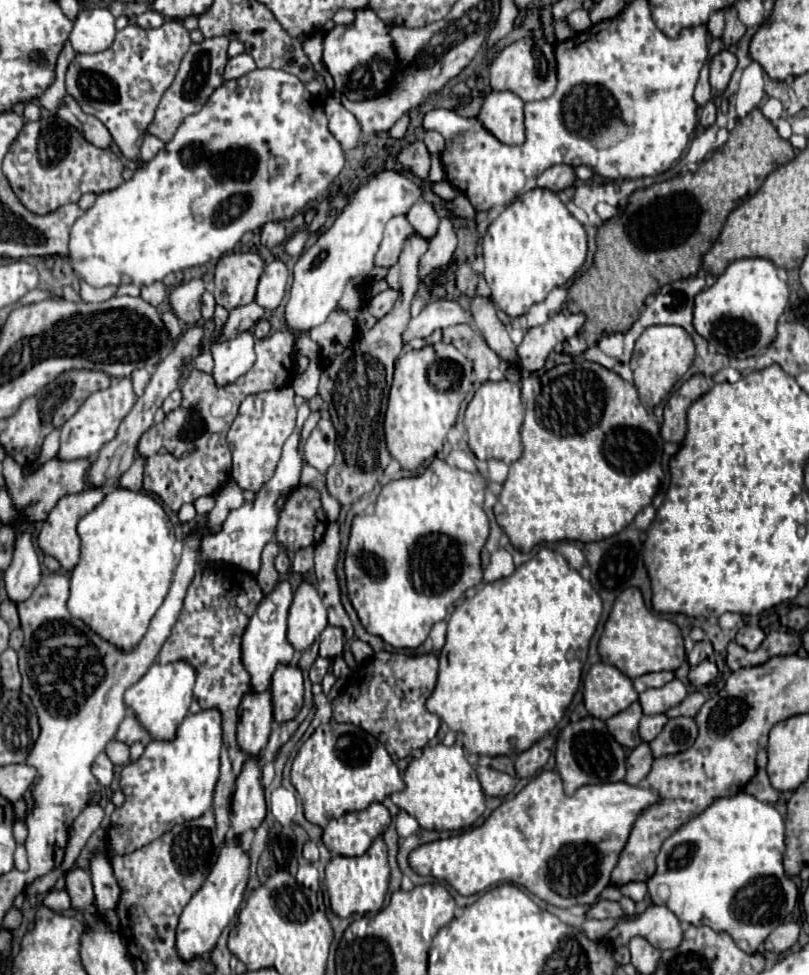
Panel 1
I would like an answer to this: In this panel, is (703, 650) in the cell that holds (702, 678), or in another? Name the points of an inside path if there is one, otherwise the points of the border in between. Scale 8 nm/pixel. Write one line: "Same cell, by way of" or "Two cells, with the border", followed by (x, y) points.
Two cells, with the border (689, 669), (693, 669), (695, 668), (695, 666), (698, 666), (701, 662), (704, 662), (705, 660), (709, 659)

